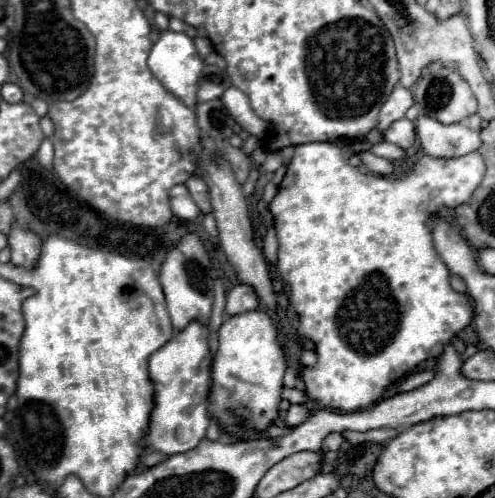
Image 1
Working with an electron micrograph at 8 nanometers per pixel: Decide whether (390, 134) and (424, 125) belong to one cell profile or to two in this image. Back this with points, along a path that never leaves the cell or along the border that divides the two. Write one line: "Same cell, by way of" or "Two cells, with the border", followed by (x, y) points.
Two cells, with the border (413, 118), (417, 143)

